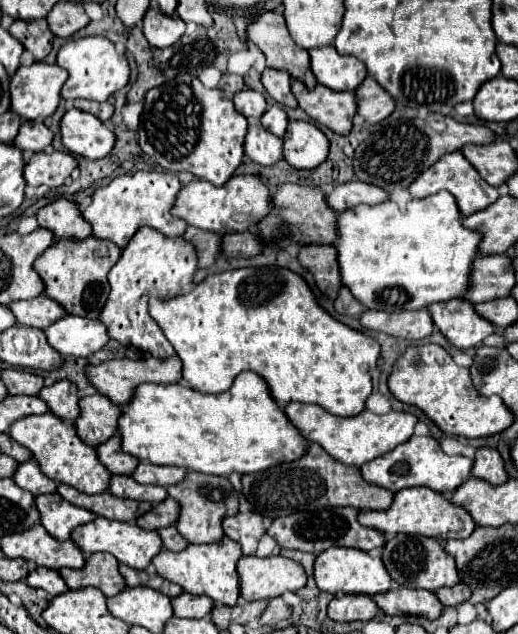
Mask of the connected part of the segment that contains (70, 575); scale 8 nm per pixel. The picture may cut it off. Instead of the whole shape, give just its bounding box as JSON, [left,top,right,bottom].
[59,555,125,597]

